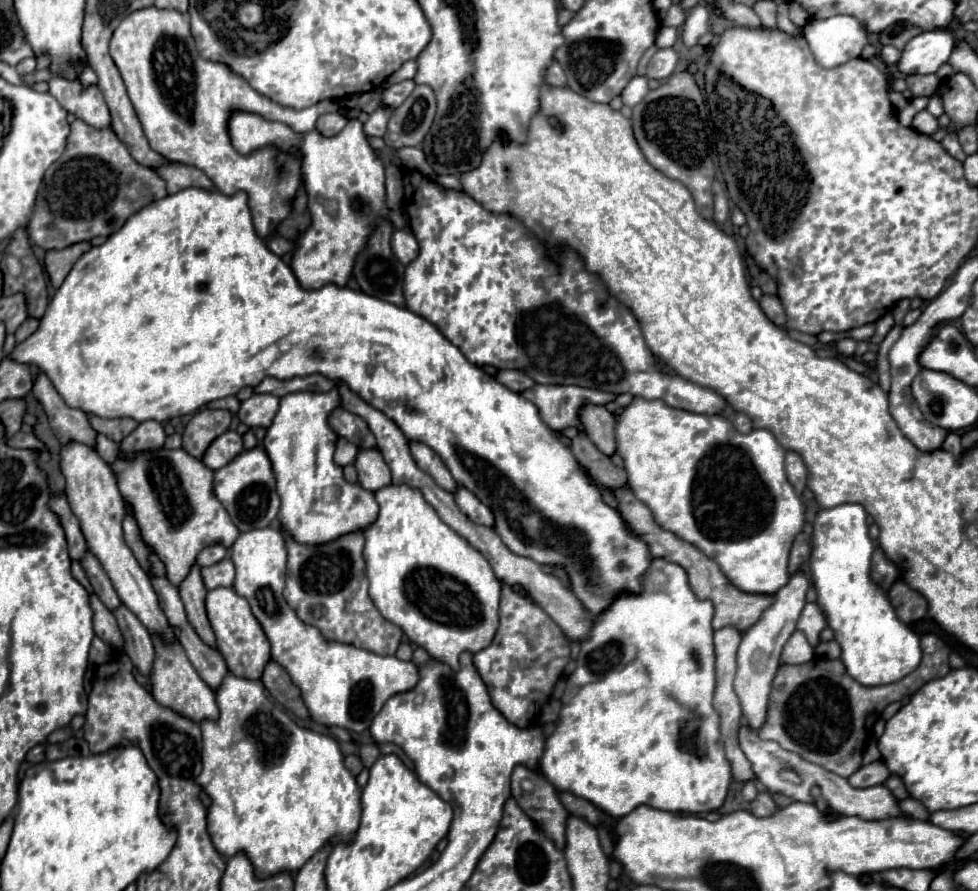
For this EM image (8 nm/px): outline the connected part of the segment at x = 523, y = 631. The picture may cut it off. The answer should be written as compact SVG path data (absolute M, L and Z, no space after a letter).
M502 586L500 628L492 644L474 654L474 664L488 686L492 704L508 722L518 728L530 726L540 708L548 702L556 680L570 660L570 642L564 632L528 596Z

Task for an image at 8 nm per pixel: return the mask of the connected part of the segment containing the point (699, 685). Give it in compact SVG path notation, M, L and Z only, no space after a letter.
M650 558L650 566L644 572L642 590L638 594L632 592L620 592L612 600L612 604L602 610L594 620L590 628L590 638L584 638L580 642L580 656L576 660L576 670L566 680L566 690L562 698L562 710L560 718L556 722L554 734L546 740L544 756L540 758L540 768L544 776L554 784L556 790L570 790L572 794L590 800L596 808L606 812L612 818L622 818L624 814L630 814L636 806L652 806L656 810L676 810L676 812L712 812L718 810L724 804L724 798L728 794L728 786L732 782L732 770L730 762L724 758L724 744L720 740L720 728L718 728L718 714L712 706L714 698L714 640L712 640L712 616L714 606L710 600L700 600L688 582L688 574L682 566L668 562L666 558Z

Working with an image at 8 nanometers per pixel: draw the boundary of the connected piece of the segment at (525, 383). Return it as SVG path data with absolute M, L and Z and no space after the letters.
M500 370L496 374L496 380L502 382L504 386L508 386L512 392L524 392L534 386L534 380L520 370Z

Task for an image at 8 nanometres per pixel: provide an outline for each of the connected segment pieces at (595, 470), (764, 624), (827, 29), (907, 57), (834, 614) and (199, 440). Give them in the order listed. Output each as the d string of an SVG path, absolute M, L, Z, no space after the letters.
M580 432L574 440L572 440L572 446L570 446L572 454L576 456L576 460L588 468L588 472L600 482L604 484L606 488L614 488L614 490L620 490L620 488L626 488L628 482L626 482L626 472L618 466L612 464L612 460L602 454L586 436L584 432Z
M800 572L790 576L790 582L774 594L774 604L770 608L766 608L764 614L760 616L760 620L750 630L746 630L742 636L742 644L738 648L738 672L736 672L736 680L734 680L734 690L742 704L744 722L752 730L758 730L764 724L766 708L768 708L768 694L770 694L772 680L778 670L780 652L782 652L786 640L796 630L798 616L806 604L808 584L810 584L808 578Z
M852 16L810 20L804 26L804 38L822 68L836 68L858 58L868 44L864 26Z
M934 30L934 32L922 32L916 38L912 38L906 48L902 50L902 56L898 60L898 70L902 74L934 74L950 56L950 48L954 46L954 36L948 30Z
M838 504L834 508L822 508L814 520L812 532L812 554L810 554L810 578L818 594L818 606L828 618L828 626L834 630L836 642L842 648L842 662L848 666L848 674L864 686L884 686L902 680L912 670L918 668L922 660L920 638L904 622L896 618L888 596L880 586L870 578L870 560L872 560L874 542L868 536L866 510L862 504Z
M210 408L196 412L184 430L182 448L192 456L202 458L210 442L228 430L230 420L232 420L232 414L228 410L226 414L224 410L210 410Z

